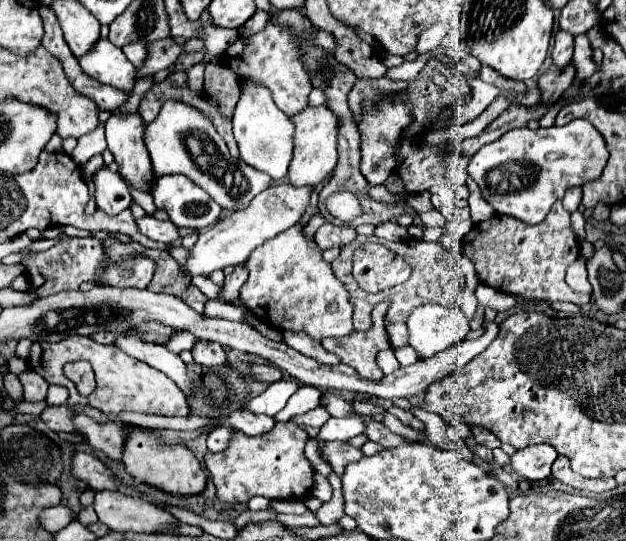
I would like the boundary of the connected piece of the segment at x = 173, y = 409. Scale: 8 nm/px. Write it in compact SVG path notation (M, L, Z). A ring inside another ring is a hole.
M70 335L67 339L57 343L41 342L41 349L31 351L27 365L31 361L31 369L35 369L49 385L63 385L69 387L69 403L63 407L49 407L47 411L41 413L41 419L45 421L45 425L53 431L75 431L73 423L71 423L71 411L69 405L81 403L81 405L91 405L97 407L105 413L119 413L119 411L139 411L139 413L151 413L151 415L187 415L189 407L185 403L185 395L181 393L181 389L177 389L177 383L169 377L165 377L165 373L149 367L143 361L137 361L133 357L129 357L127 353L123 353L121 349L115 349L115 345L99 345L97 341L93 341L89 336ZM85 359L93 365L95 371L95 379L97 379L97 387L89 397L79 395L79 391L75 391L73 383L69 379L65 379L63 375L63 365L67 361L79 361Z

